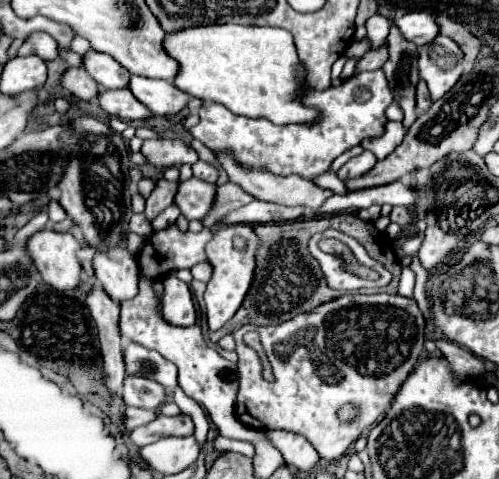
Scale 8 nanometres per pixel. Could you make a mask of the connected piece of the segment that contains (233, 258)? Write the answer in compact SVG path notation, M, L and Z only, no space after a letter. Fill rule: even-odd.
M225 225L225 227L219 227L211 239L211 243L207 245L207 259L209 263L213 265L213 277L211 281L207 283L207 289L205 289L205 305L207 305L207 323L209 323L209 329L211 331L217 331L221 329L235 313L237 309L241 307L241 303L245 301L251 285L253 285L253 279L255 279L255 255L257 255L257 249L259 249L261 241L259 237L255 235L253 227L249 225ZM235 235L241 235L249 241L249 247L245 253L239 253L233 249L233 243L231 239Z

